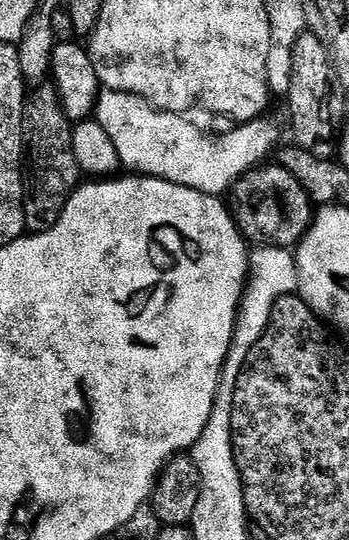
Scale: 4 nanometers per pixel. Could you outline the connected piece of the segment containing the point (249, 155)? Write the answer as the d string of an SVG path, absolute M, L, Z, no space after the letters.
M101 90L96 101L94 118L106 129L117 149L119 162L125 168L144 175L153 175L156 179L166 179L183 187L198 189L207 195L223 196L224 191L231 192L236 183L247 171L253 170L265 162L268 154L277 150L276 142L280 139L280 131L276 123L269 117L259 117L233 126L233 131L225 135L203 135L183 114L174 111L160 111L142 97L131 95L126 91Z

